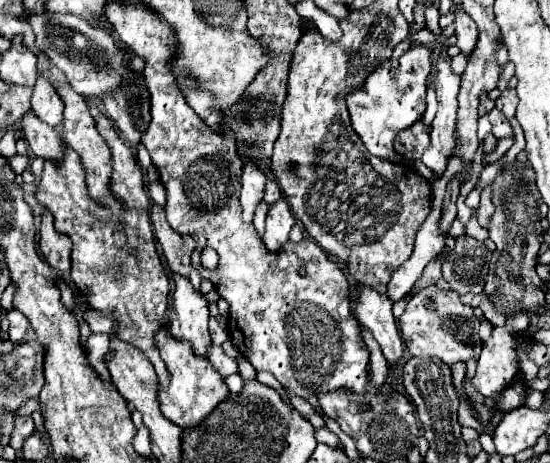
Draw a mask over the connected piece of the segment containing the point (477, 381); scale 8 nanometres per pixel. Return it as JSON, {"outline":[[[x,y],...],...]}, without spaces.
{"outline":[[[470,292],[461,294],[461,302],[470,306],[470,304],[466,304],[466,300],[468,300],[470,296],[476,296],[476,298],[478,298],[478,300],[474,300],[473,307],[479,307],[482,312],[484,312],[486,319],[493,326],[492,338],[490,338],[490,340],[486,342],[486,346],[484,346],[484,348],[486,348],[486,350],[484,350],[486,354],[480,354],[478,368],[476,368],[476,376],[472,378],[472,382],[474,382],[474,386],[478,388],[478,392],[482,392],[484,396],[494,396],[494,394],[502,392],[502,390],[516,378],[516,374],[520,372],[516,350],[514,350],[514,346],[516,346],[516,344],[514,344],[514,329],[520,328],[525,330],[529,326],[529,322],[527,322],[526,311],[522,311],[510,317],[506,317],[504,314],[498,314],[496,308],[492,306],[490,298],[483,292],[480,294],[472,294]]]}

